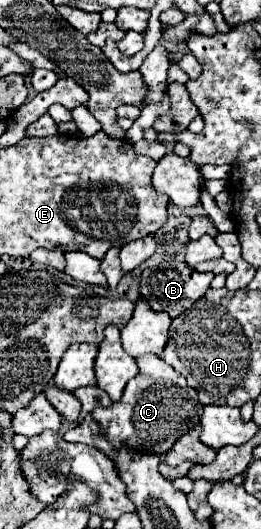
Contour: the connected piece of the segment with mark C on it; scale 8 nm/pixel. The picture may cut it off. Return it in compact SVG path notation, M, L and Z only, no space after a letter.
M143 354L137 358L137 366L139 374L125 386L121 402L107 408L97 406L97 410L93 410L93 418L103 426L103 434L115 448L125 442L135 450L165 454L181 434L199 422L203 406L199 404L195 390L187 386L185 378L159 356Z

